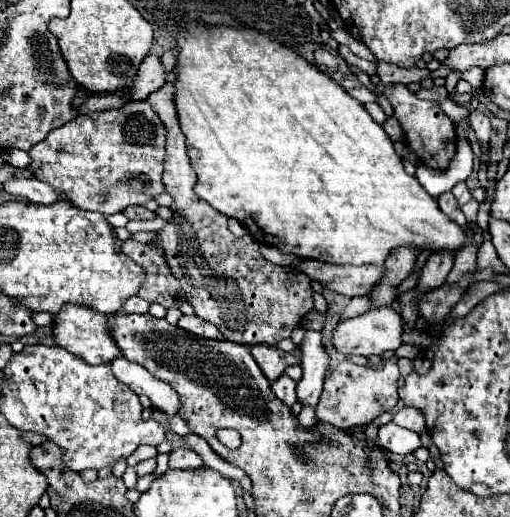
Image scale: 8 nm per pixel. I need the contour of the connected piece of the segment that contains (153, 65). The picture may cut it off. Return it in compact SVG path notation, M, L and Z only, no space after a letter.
M149 55L149 57L143 59L133 85L123 87L117 93L121 95L123 101L145 101L153 91L163 87L165 75L167 73L161 65L161 57L159 55Z

